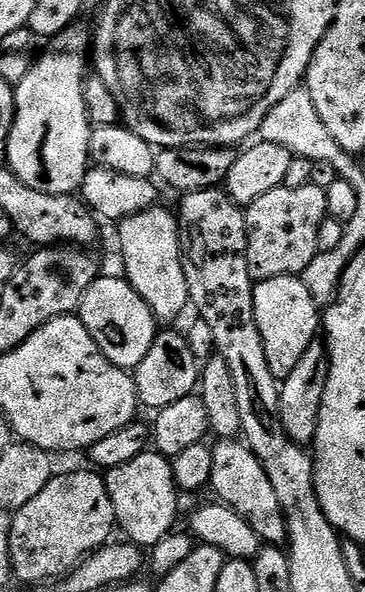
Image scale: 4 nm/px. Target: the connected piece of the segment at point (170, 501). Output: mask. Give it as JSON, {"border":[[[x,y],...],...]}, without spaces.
{"border":[[[145,452],[134,456],[130,464],[107,471],[106,481],[114,504],[116,526],[124,529],[123,537],[127,541],[141,548],[151,548],[173,533],[182,494],[176,489],[172,463],[164,455]]]}

